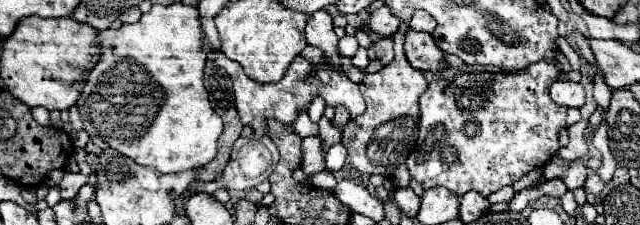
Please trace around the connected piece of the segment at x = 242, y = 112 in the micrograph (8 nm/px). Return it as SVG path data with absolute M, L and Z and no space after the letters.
M297 57L295 63L291 63L287 75L279 83L273 83L273 85L259 85L257 81L251 81L239 65L237 65L237 69L233 69L231 77L233 77L233 93L235 93L235 103L237 103L241 123L249 125L253 129L255 137L261 137L267 133L265 131L267 117L291 125L297 117L299 107L309 107L311 99L317 95L321 95L327 101L327 105L331 105L331 107L335 107L339 103L345 105L349 109L351 117L361 115L365 109L363 95L353 81L349 81L345 75L341 75L339 71L333 71L331 67L327 67L323 63L311 65L303 57Z

